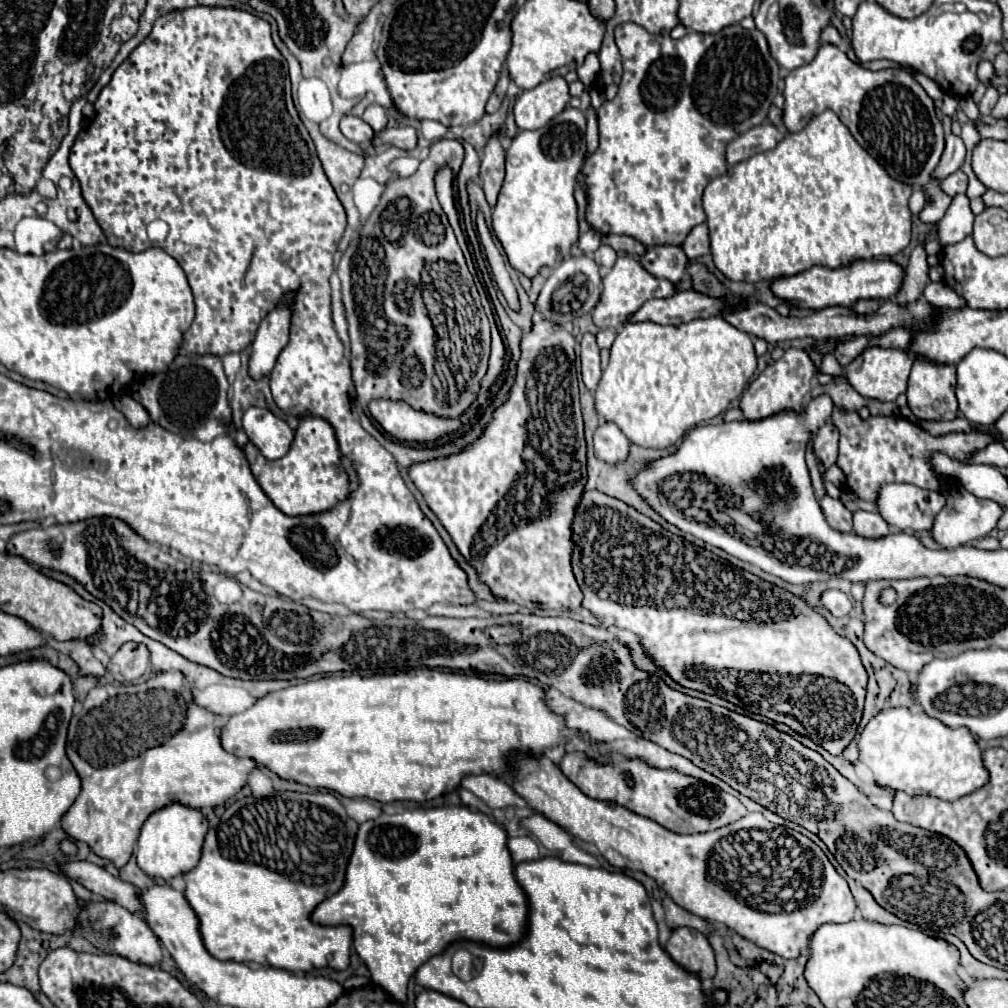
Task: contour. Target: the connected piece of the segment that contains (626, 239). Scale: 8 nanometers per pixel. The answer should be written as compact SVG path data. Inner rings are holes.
M603 236L601 242L611 246L613 250L623 250L629 256L635 256L635 258L641 258L647 252L647 246L641 244L639 240L631 238L631 236Z

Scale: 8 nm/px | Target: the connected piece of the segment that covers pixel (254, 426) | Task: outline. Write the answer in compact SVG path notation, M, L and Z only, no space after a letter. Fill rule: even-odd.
M249 408L243 414L243 430L247 438L269 460L277 460L289 452L293 442L293 430L281 418L267 408Z

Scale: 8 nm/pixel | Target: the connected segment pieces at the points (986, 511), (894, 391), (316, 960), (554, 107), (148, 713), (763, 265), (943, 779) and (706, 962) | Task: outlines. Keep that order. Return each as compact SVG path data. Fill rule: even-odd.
M957 486L957 488L951 488L949 492L945 492L945 508L935 516L931 536L943 548L957 548L967 542L987 536L995 528L1001 514L1003 514L1003 510L997 502L981 500L981 498L969 494L965 488Z
M867 348L861 356L857 356L851 364L843 367L833 353L824 356L819 373L830 376L843 375L847 382L865 398L873 398L879 402L895 402L899 394L907 390L907 378L913 366L913 358L905 350L885 350L885 348Z
M281 792L277 796L281 796L281 804L277 804L281 808L275 808L273 822L257 822L255 816L245 816L245 826L241 826L239 822L221 818L217 826L209 828L199 864L183 874L185 900L199 918L199 932L205 948L217 960L251 960L291 972L307 972L325 966L345 970L349 966L353 930L349 926L313 924L309 914L327 898L327 894L331 896L343 886L357 822L345 814L345 808L329 792Z
M555 76L531 90L523 90L513 106L515 122L521 130L543 128L569 102L569 86L565 78Z
M163 672L159 674L159 686L97 686L93 688L85 702L83 710L73 716L71 732L67 742L67 756L81 778L81 794L73 806L63 814L61 828L73 840L89 844L89 848L111 860L117 868L125 866L131 858L133 844L139 836L141 824L147 816L171 802L181 802L193 808L215 808L235 796L243 786L247 774L257 766L249 758L237 758L221 748L219 730L215 726L215 716L191 700L191 690L185 686L181 672ZM131 690L151 690L151 708L147 692Z
M833 110L815 116L803 130L789 132L773 150L755 154L711 180L703 194L703 210L711 234L715 266L729 280L773 280L803 272L815 264L843 268L857 260L895 256L911 240L909 198L913 188L893 180L851 136Z
M891 708L879 712L859 736L859 760L871 768L875 782L911 796L957 800L989 782L981 748L967 728L951 730L921 710Z
M677 928L671 932L667 954L687 972L697 974L701 980L715 978L715 958L709 940L691 928Z

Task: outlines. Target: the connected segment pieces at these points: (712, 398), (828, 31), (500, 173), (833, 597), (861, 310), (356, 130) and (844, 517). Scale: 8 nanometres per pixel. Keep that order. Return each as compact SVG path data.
M721 316L697 318L679 326L661 326L653 322L625 324L613 346L609 366L595 390L595 410L609 422L615 422L623 434L645 448L669 448L689 428L713 420L735 402L757 370L753 340L747 332L737 330Z
M829 24L829 28L823 28L823 32L821 32L821 40L839 46L841 44L841 34L837 32L837 28L833 24Z
M497 134L491 136L491 140L487 142L485 150L483 150L483 160L481 160L481 188L485 192L485 198L489 202L489 206L493 208L497 204L497 196L503 184L503 176L505 176L505 152L499 144Z
M829 588L821 594L821 604L833 614L833 616L847 616L851 612L851 600L841 590Z
M857 300L853 304L853 312L857 314L873 314L877 308L879 308L877 300Z
M345 116L345 118L341 120L341 132L343 132L349 140L353 140L353 142L357 142L357 144L369 142L369 140L373 140L373 136L375 136L375 132L371 130L371 126L365 124L365 122L363 122L361 118L357 118L357 116Z
M825 494L819 500L819 504L821 504L821 510L825 512L825 518L827 518L831 528L835 528L839 532L851 532L851 516L853 514L843 506L841 500L831 498L831 496Z

